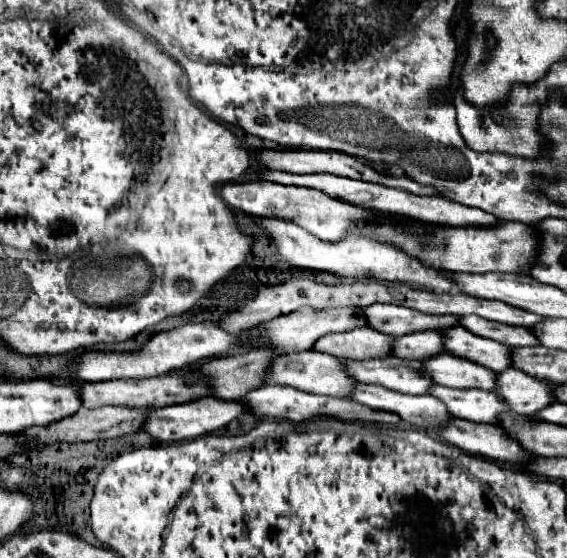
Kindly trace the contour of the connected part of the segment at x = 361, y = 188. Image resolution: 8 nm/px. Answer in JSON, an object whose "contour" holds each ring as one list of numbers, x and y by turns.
{"contour":[[266,170,262,174,262,180,270,180,270,182,278,182,278,184,294,184,294,186,304,186,304,188,314,188,320,190,332,198,344,200,348,204,354,206,362,206,362,208,376,208,382,210,386,214,404,214,408,218,416,218,420,222,426,224,438,224,438,226,450,226,450,228,468,228,468,226,492,226,498,224,500,220,496,220,496,216,492,216,490,212,484,212,480,208,470,208,446,198,428,198,428,196,414,196,406,190,396,190,396,188,386,188,380,184,370,184,370,182,362,182,362,180,352,180,352,178,342,178,342,176,334,176,334,174,290,174,290,172,278,172,278,170]]}

